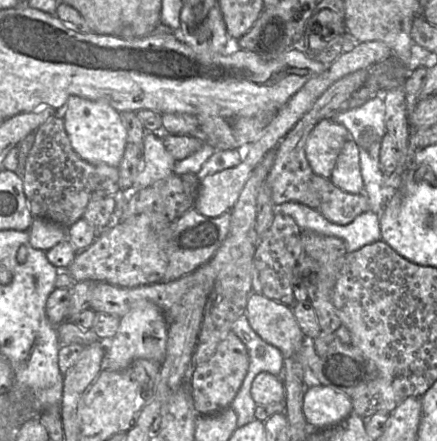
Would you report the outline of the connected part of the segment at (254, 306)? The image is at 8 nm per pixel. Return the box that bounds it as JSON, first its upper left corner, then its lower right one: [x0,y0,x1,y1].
[245,293,320,388]

